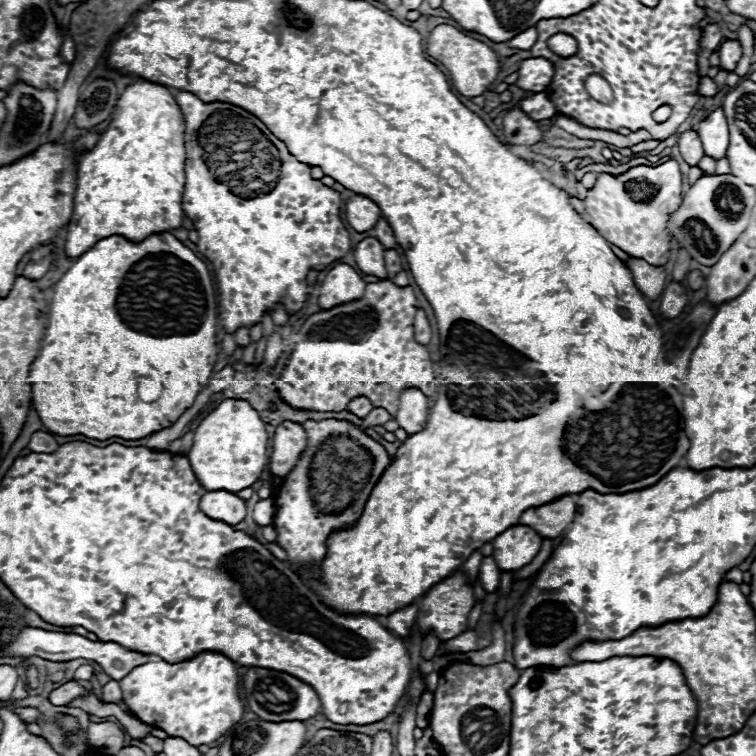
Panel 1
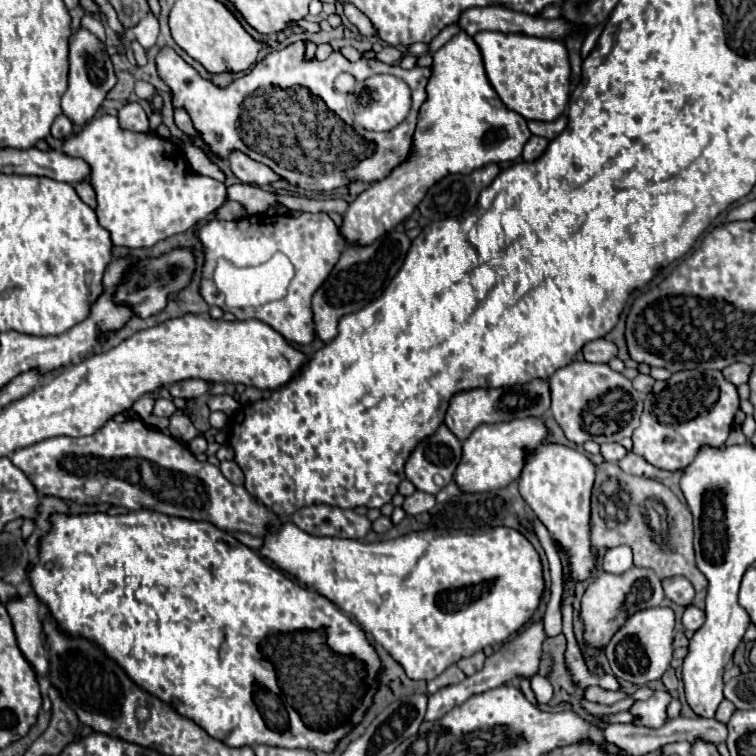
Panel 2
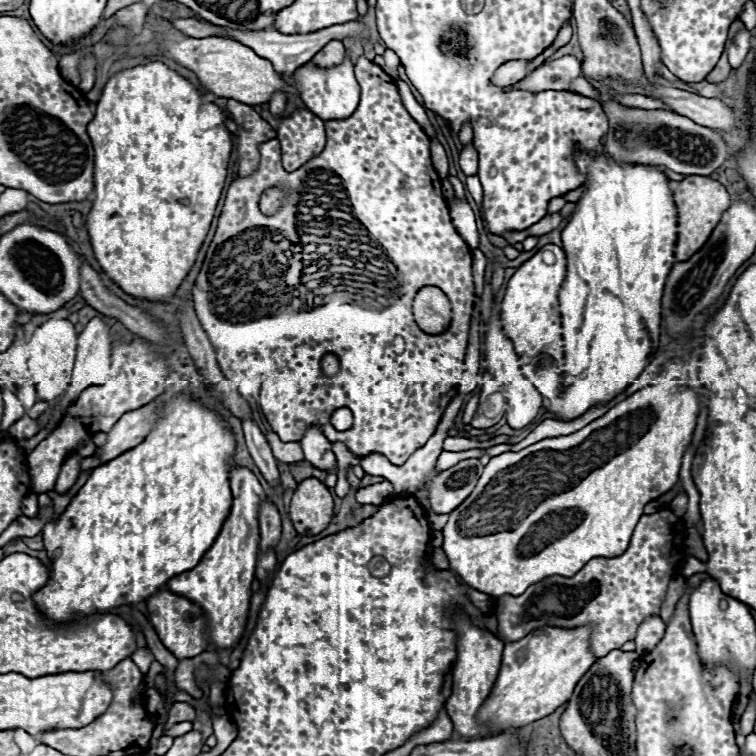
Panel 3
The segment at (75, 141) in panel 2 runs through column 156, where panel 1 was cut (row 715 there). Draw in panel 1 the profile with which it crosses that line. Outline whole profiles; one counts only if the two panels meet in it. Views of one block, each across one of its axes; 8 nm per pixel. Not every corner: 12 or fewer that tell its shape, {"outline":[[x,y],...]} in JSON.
{"outline":[[150,660],[120,682],[132,714],[186,742],[244,714],[236,662]]}

